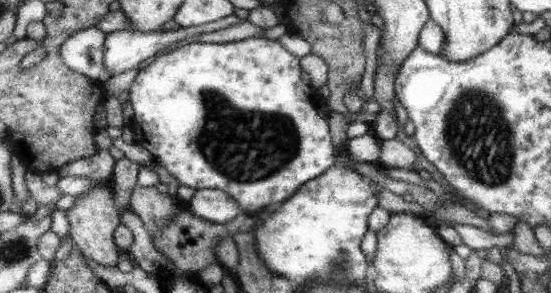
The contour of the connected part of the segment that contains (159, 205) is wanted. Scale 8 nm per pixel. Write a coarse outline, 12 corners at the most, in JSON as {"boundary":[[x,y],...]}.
{"boundary":[[132,188],[127,208],[148,233],[176,216],[170,196]]}

